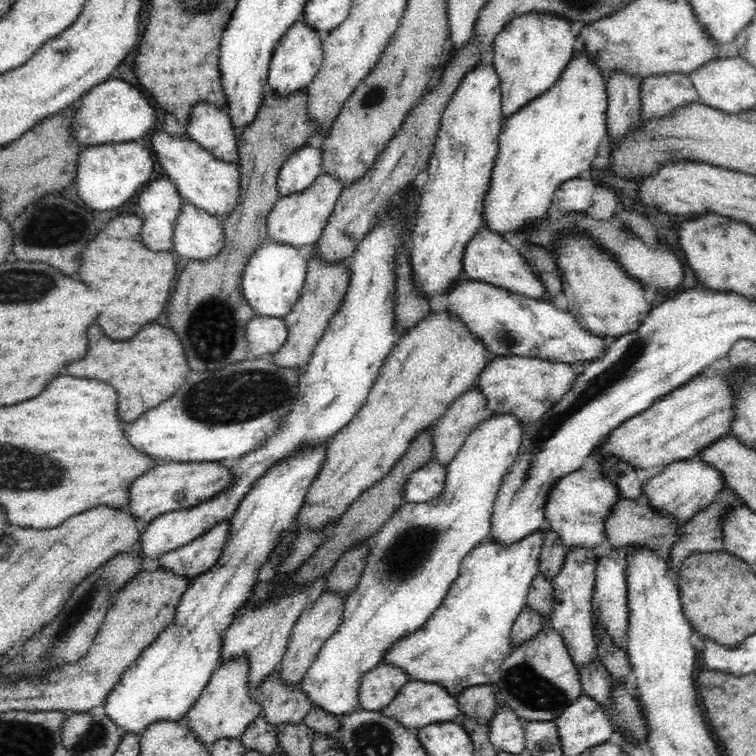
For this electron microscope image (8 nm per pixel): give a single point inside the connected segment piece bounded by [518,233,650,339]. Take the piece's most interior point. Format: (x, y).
(605, 302)

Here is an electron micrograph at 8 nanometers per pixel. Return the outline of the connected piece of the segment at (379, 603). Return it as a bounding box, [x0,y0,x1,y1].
[300,415,523,719]

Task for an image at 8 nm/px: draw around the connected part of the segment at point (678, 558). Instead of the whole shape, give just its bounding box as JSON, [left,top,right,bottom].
[669,493,744,572]

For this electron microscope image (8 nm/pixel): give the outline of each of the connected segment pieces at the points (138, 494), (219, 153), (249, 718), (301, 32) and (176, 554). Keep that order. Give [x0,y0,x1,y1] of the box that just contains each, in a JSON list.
[[125,461,231,523],[186,102,238,164],[188,654,262,749],[268,15,323,97],[160,520,230,580]]

